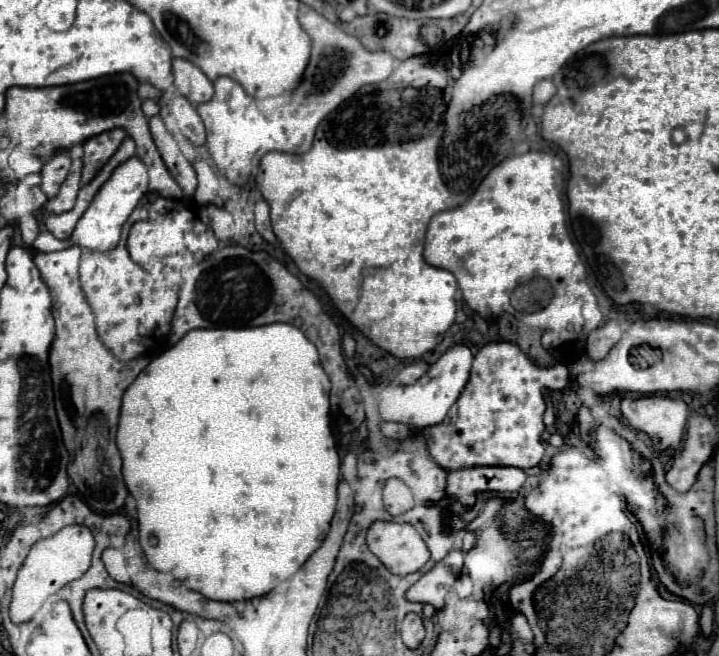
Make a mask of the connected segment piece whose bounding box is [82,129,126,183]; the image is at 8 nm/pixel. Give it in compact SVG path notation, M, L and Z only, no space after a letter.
M112 129L104 131L100 135L94 135L92 139L84 141L84 157L82 157L82 183L88 183L100 169L102 165L116 153L120 147L122 139L126 137L124 129Z

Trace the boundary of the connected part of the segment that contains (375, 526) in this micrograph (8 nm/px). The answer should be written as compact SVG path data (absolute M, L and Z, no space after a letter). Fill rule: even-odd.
M374 521L366 533L370 551L396 575L408 575L418 571L430 557L418 531L404 523Z

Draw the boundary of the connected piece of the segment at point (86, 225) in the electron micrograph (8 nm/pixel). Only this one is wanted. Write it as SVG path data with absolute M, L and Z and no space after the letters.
M136 155L132 159L126 159L124 163L120 163L116 167L116 171L112 171L110 179L98 189L92 203L80 217L70 239L60 241L60 239L52 237L52 233L42 231L34 241L34 249L48 253L48 251L58 251L58 249L64 249L70 245L80 245L90 251L110 251L120 241L120 231L122 231L124 221L134 211L138 201L148 192L148 182L148 169L144 167L144 163L140 163L140 159L136 159Z

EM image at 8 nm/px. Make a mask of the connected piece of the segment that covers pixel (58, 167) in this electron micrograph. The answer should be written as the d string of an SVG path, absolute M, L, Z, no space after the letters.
M58 149L42 167L40 171L40 177L42 177L42 191L48 195L48 197L54 197L62 185L62 181L66 179L66 173L70 169L70 151L68 149Z

